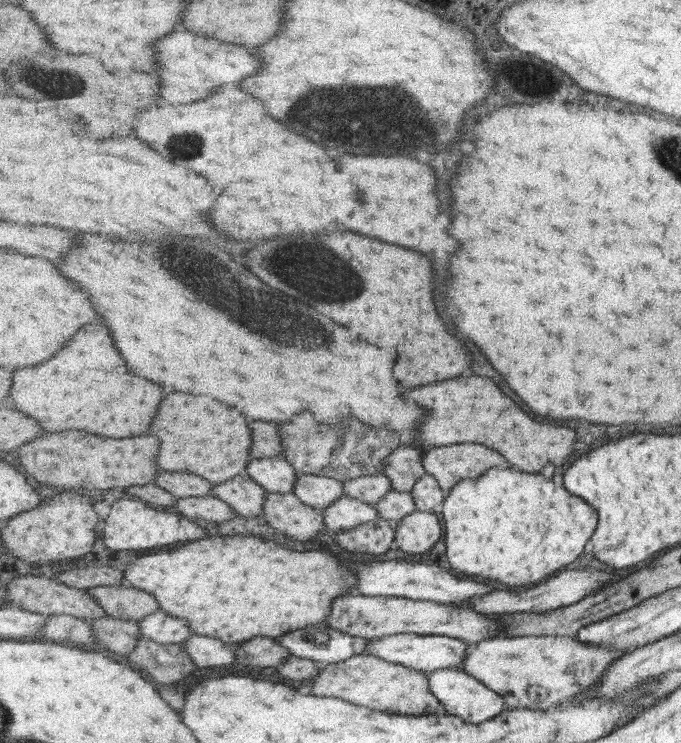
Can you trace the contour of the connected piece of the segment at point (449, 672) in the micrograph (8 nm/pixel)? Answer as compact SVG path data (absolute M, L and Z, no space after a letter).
M447 668L441 671L435 671L428 674L429 685L435 696L443 704L445 712L463 717L467 722L479 724L502 714L505 710L505 697L501 693L495 692L495 689L487 687L483 681L477 677L469 675L462 668Z

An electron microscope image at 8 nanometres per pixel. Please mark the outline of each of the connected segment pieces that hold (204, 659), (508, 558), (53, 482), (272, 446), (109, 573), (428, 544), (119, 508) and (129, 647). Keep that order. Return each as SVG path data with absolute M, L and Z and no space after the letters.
M197 635L191 636L185 642L185 647L193 661L200 668L221 668L221 666L236 666L237 651L235 646L211 638L209 636Z
M510 465L491 468L475 479L461 480L447 494L441 511L449 562L455 573L461 570L464 576L475 574L509 586L537 585L541 580L547 580L549 574L556 574L557 570L564 570L565 566L575 562L585 550L585 544L592 540L599 520L597 510L583 498L571 494L564 485L557 486L543 474L519 471Z
M55 432L55 434L45 434L41 438L35 438L33 442L25 444L19 448L19 460L21 466L35 476L39 482L45 482L49 486L54 486L57 491L83 489L107 490L108 488L118 488L124 490L126 487L143 486L155 480L157 476L157 462L155 456L159 452L159 440L153 436L139 436L139 438L127 438L127 440L113 440L113 438L101 438L95 434L85 434L85 432Z
M251 422L251 430L253 430L253 445L251 445L253 459L271 458L284 454L285 446L281 442L279 424Z
M64 566L60 567L55 578L71 587L86 590L98 586L118 586L127 583L124 570L109 568L109 566L89 566L89 568Z
M415 511L399 521L395 541L405 552L423 554L439 542L441 534L443 526L434 513Z
M121 499L119 504L113 506L113 512L108 515L104 525L103 540L106 548L111 550L149 550L149 548L157 548L157 546L171 546L175 542L187 542L187 540L197 540L199 538L205 538L205 536L213 536L213 533L205 532L208 528L203 528L199 523L189 517L185 517L180 513L167 513L154 510L147 506L147 502L139 499Z
M107 616L91 622L96 631L98 644L117 654L128 656L142 640L142 629L138 622Z

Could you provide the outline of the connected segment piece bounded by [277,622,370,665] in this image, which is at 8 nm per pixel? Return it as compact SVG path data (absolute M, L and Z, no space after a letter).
M329 624L311 625L305 630L291 632L279 639L291 654L317 661L322 665L343 662L352 656L364 654L370 640L340 632Z

